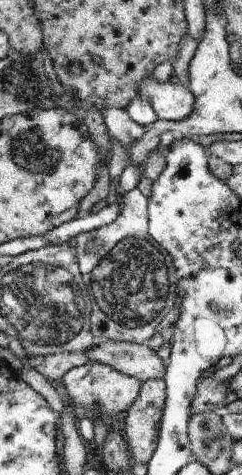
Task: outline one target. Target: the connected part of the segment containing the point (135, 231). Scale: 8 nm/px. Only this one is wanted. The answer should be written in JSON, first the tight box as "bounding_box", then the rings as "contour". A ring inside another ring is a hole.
{"bounding_box":[75,187,178,344],"contour":[[[138,187],[118,202],[118,217],[108,225],[79,233],[75,248],[79,269],[85,274],[93,336],[110,341],[145,344],[155,326],[171,312],[178,294],[172,256],[148,232],[149,198]]]}

